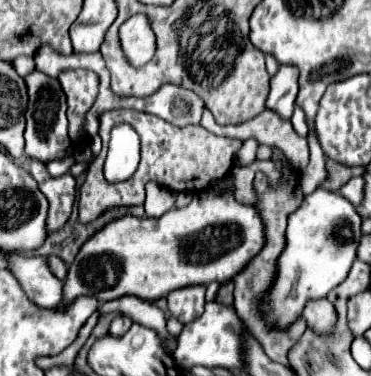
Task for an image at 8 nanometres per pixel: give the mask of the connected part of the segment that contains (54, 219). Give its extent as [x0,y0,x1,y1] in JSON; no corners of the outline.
[30,159,76,233]

